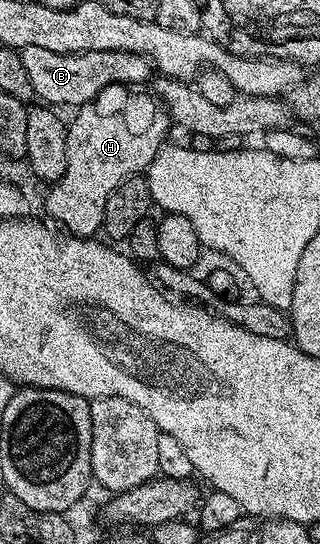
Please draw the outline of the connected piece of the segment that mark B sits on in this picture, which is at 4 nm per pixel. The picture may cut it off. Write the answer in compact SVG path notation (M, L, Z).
M40 46L21 49L24 70L32 82L32 90L39 101L47 105L60 103L86 104L100 90L113 84L142 86L151 79L152 65L145 56L120 50L92 50L91 52L53 52Z

